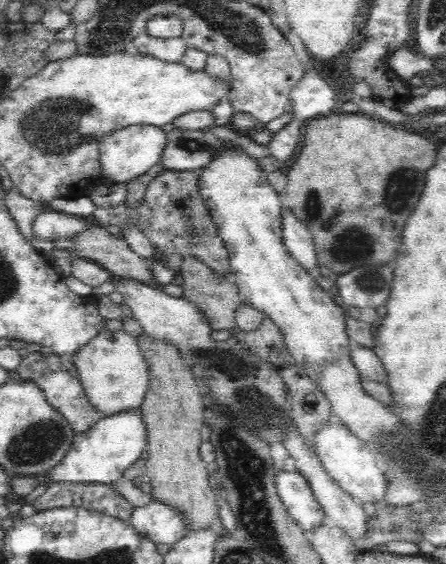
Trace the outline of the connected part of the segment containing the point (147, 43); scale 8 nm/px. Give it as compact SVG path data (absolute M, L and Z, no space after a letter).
M143 30L135 39L132 39L139 54L151 56L167 63L177 63L183 57L187 49L181 36L174 38L156 38L149 36Z

